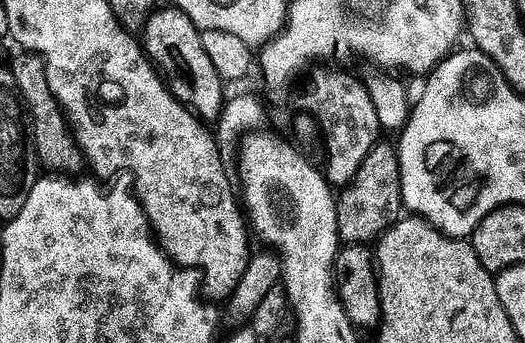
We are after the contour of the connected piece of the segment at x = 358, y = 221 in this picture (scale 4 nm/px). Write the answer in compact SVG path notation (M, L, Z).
M386 140L376 143L352 182L338 191L335 207L339 241L349 246L378 243L383 233L399 221L405 207L401 192L399 151L392 143L391 146Z

